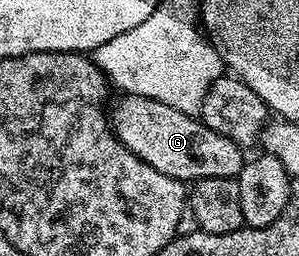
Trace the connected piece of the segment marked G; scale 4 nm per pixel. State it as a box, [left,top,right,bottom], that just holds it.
[109,93,245,184]

